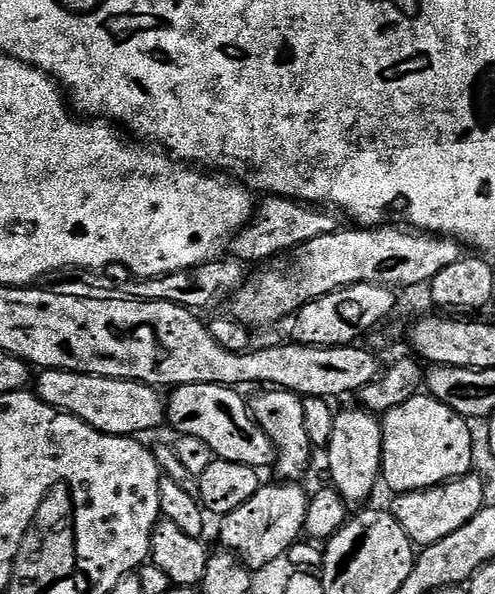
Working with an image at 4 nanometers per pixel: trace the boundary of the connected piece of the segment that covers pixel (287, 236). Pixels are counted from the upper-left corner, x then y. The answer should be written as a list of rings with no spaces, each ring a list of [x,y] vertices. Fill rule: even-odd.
[[[269,198],[265,205],[254,211],[252,220],[233,237],[231,241],[232,259],[257,264],[260,260],[269,260],[280,252],[292,253],[309,244],[311,238],[319,238],[325,234],[338,231],[339,224],[329,210],[310,206],[304,202],[284,198]],[[233,248],[233,252],[232,252]],[[250,260],[250,261],[249,261]]]

